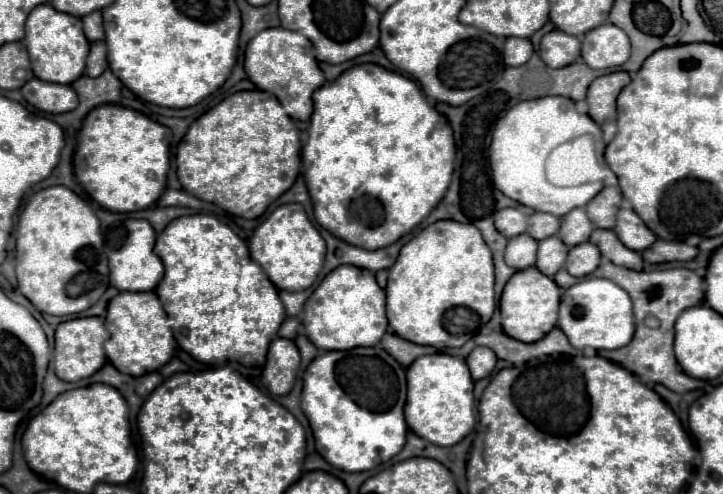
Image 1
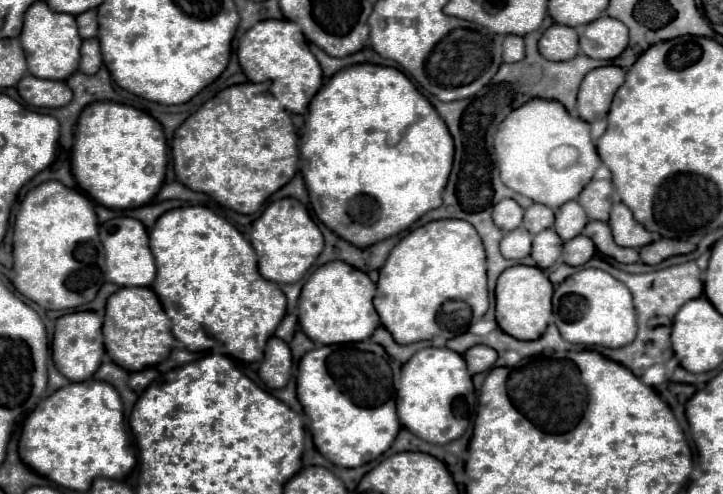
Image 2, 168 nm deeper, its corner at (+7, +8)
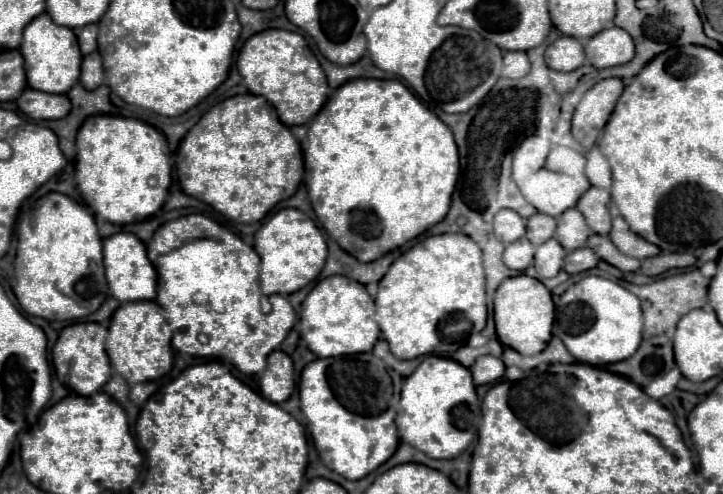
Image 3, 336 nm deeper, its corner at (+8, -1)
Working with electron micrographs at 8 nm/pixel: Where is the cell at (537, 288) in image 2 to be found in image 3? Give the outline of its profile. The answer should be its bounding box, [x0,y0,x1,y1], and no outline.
[493,274,555,356]

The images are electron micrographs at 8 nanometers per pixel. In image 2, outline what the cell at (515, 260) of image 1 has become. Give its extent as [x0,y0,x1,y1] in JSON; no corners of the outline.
[500,227,532,259]

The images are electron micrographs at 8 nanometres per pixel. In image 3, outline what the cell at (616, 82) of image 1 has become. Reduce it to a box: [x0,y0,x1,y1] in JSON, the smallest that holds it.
[573,78,621,130]

